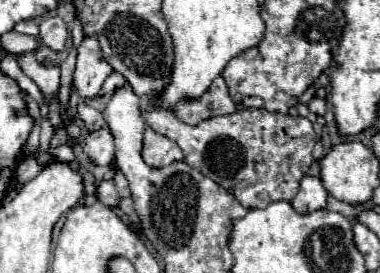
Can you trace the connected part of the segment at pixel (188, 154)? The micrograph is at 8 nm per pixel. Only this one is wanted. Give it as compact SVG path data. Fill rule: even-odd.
M143 100L141 112L143 112L145 122L155 132L177 142L177 146L183 150L185 162L189 166L197 168L203 176L209 176L219 186L223 186L245 208L265 208L271 202L279 202L279 200L291 202L299 190L301 178L307 174L307 170L313 162L311 152L315 146L315 130L313 130L313 124L303 116L269 112L265 108L243 108L243 110L233 112L231 116L213 116L213 118L203 120L199 126L189 126L189 124L181 122L173 112L151 106L149 100Z

